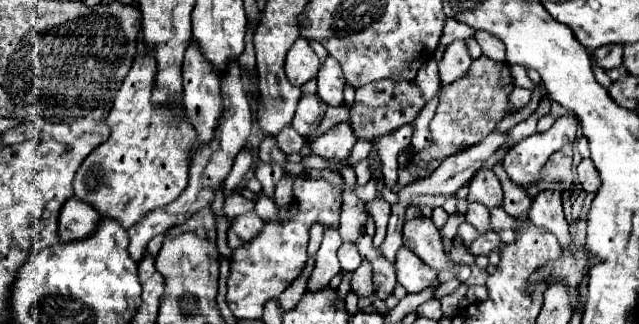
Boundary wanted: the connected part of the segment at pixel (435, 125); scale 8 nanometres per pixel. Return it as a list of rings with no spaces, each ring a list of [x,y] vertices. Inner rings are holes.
[[[486,55],[476,59],[468,75],[454,81],[448,87],[440,89],[440,101],[434,119],[430,121],[430,133],[432,133],[432,147],[426,151],[414,151],[412,163],[428,163],[432,159],[446,159],[450,155],[460,153],[462,149],[480,143],[488,133],[494,131],[496,123],[506,113],[506,101],[508,95],[514,89],[510,65],[506,61],[494,61]]]

